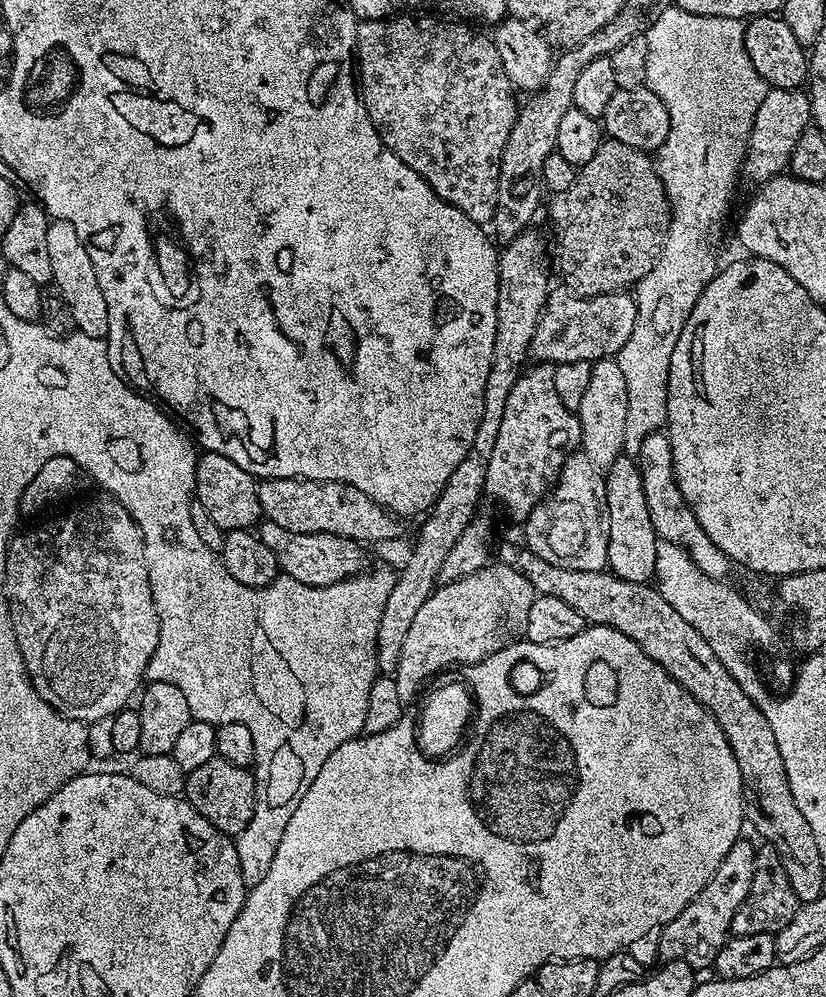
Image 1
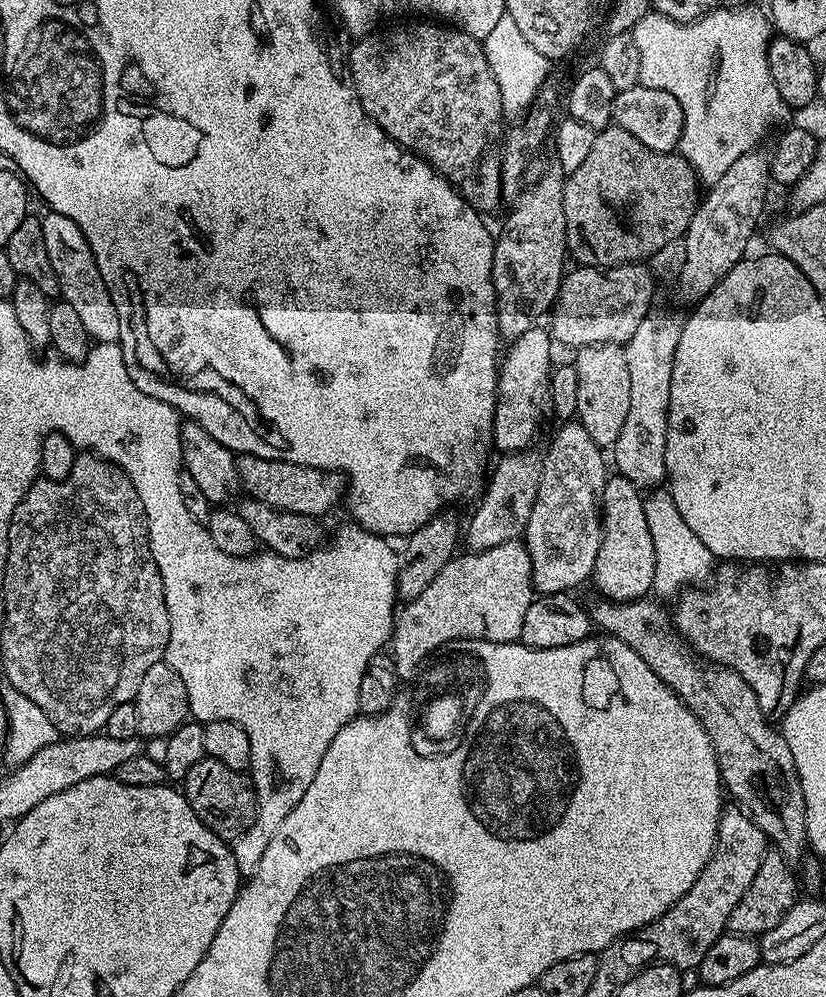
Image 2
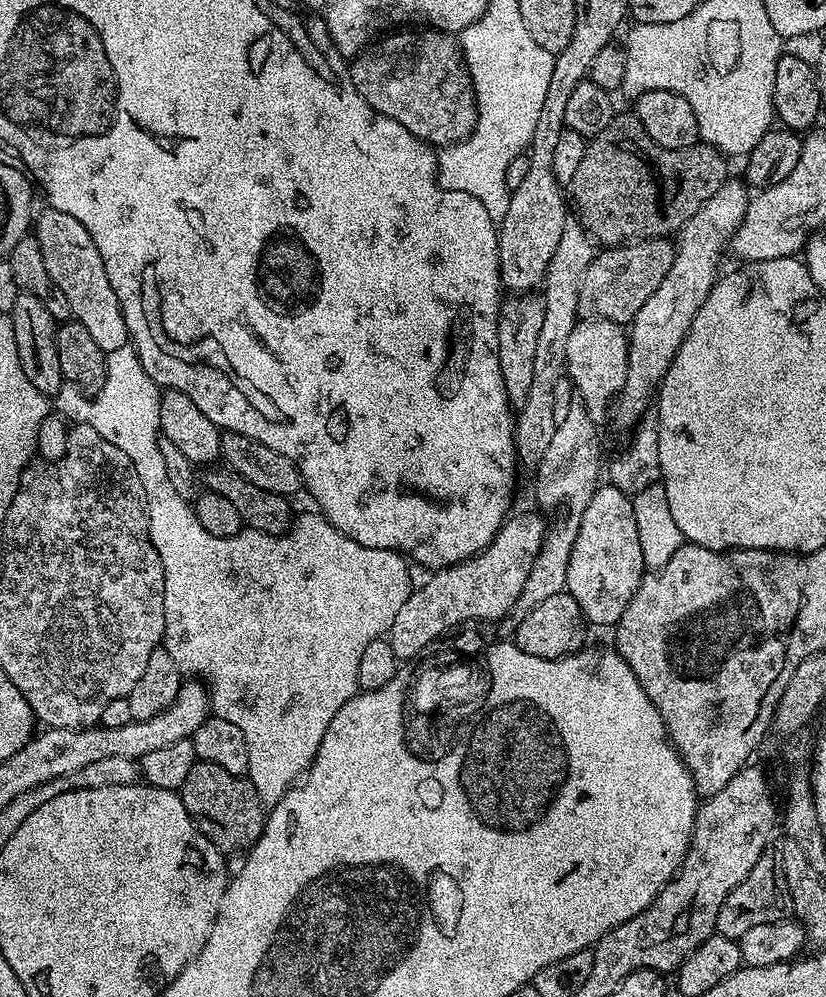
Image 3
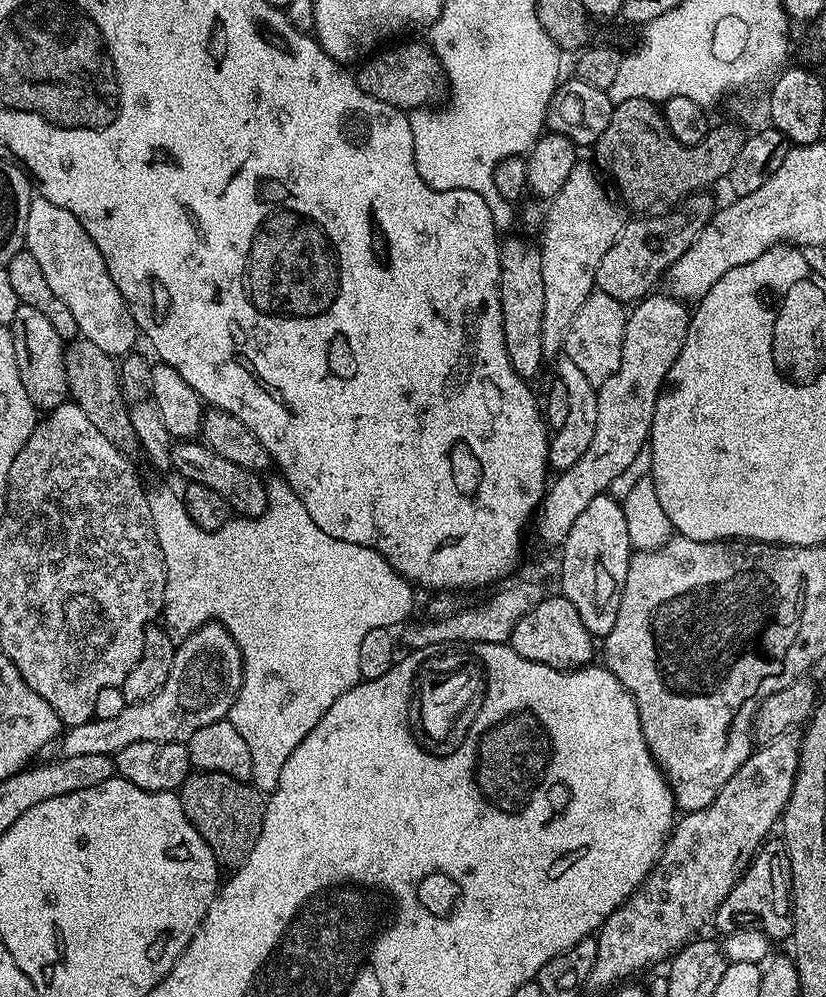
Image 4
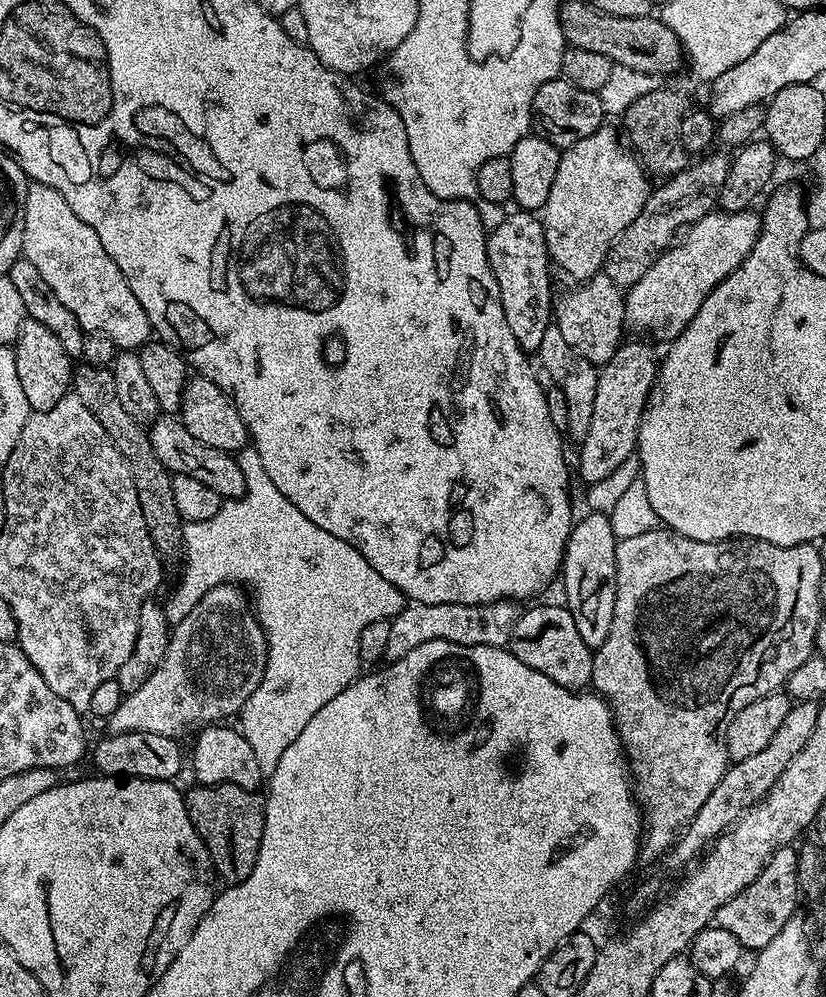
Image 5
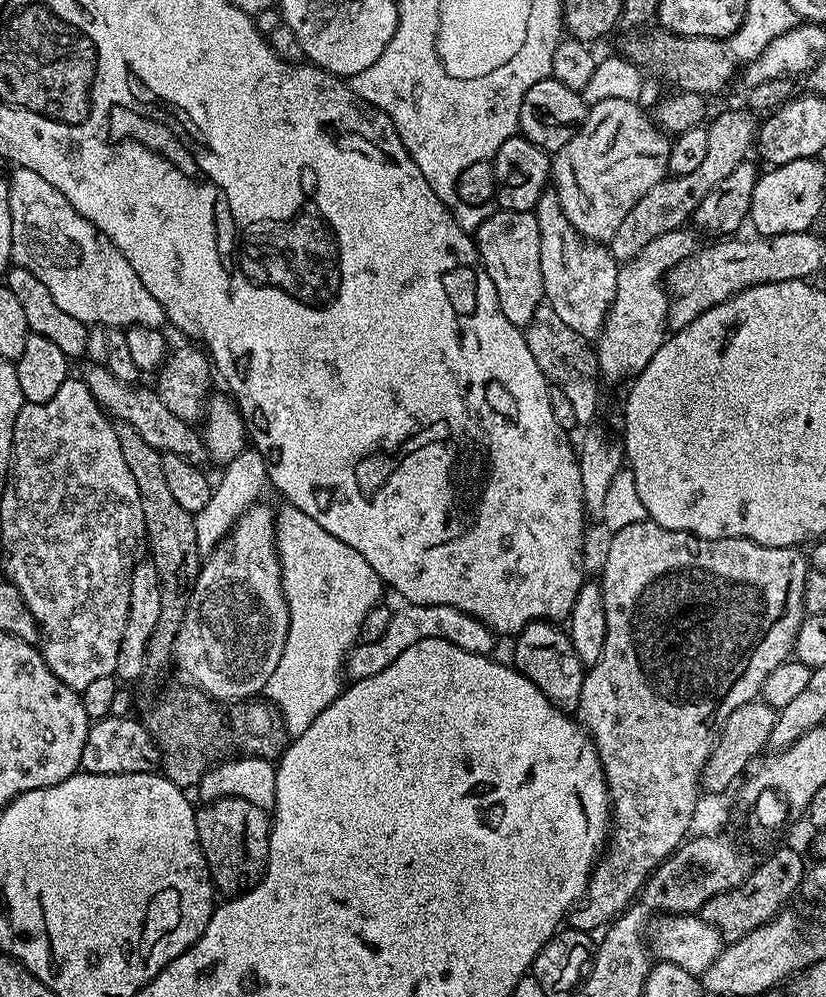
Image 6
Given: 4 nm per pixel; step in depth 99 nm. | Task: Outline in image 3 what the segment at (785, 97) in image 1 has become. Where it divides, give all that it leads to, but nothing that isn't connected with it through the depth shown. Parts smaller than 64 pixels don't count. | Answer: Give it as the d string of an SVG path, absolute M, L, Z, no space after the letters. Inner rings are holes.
M729 178L714 194L714 198L710 198L710 202L706 202L702 210L698 210L698 214L694 214L694 218L690 218L690 222L680 229L680 244L678 240L675 245L676 257L666 278L662 278L658 290L650 294L649 300L643 304L642 310L638 310L630 325L626 382L610 409L610 424L618 431L627 433L635 429L649 411L668 368L694 322L694 314L702 310L702 302L706 302L717 282L721 271L720 259L724 252L726 256L726 249L746 214L749 199L749 185L743 179Z

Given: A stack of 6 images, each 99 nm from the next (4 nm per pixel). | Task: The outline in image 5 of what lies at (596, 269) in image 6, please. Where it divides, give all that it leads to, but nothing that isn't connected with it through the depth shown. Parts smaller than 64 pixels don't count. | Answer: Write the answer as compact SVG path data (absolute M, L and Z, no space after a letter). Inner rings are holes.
M603 274L592 276L589 280L577 283L575 287L573 292L566 293L561 300L559 297L554 308L554 327L562 330L562 338L566 338L566 342L570 342L570 346L582 358L594 365L603 366L610 362L610 358L614 358L625 339L625 293Z

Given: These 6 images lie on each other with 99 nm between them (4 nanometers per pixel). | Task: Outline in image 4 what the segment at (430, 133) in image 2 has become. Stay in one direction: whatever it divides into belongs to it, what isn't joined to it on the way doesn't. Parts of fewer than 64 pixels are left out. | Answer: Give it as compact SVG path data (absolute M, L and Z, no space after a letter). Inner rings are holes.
M404 42L393 43L388 46L393 46L393 48L385 47L380 50L385 50L385 52L377 51L375 54L369 55L359 65L361 68L355 69L354 75L361 92L370 94L390 106L405 110L431 105L433 103L431 100L438 99L440 95L443 97L446 92L444 72L440 68L438 58L432 53L432 49L427 43L400 43Z

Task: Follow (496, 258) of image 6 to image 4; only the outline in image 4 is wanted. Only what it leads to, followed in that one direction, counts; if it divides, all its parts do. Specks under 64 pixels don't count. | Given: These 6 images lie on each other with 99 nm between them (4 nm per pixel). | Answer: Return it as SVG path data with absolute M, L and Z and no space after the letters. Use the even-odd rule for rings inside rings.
M505 239L500 246L500 305L502 306L502 330L506 338L506 354L510 354L510 366L523 380L531 381L540 372L540 363L546 360L542 350L542 314L546 293L542 290L542 258L535 243Z

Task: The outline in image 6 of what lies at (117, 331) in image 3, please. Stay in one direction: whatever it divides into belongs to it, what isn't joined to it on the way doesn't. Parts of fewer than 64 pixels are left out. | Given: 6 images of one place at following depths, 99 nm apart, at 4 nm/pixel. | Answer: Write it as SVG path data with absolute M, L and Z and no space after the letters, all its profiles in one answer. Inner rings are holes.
M13 167L8 176L8 197L10 198L10 230L12 231L12 264L18 268L30 270L46 290L50 290L54 302L58 302L58 307L66 310L66 314L71 314L78 318L78 322L89 326L95 324L105 324L108 330L127 330L133 326L137 328L160 328L165 323L166 317L158 298L146 290L142 278L134 274L134 266L126 262L122 250L106 238L106 234L99 232L97 228L42 174L34 174L34 170Z

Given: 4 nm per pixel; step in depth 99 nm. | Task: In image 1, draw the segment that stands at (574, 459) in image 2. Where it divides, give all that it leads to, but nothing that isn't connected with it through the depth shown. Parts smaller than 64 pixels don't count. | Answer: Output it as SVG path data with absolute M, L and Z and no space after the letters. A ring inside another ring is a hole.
M573 451L565 458L548 495L530 510L522 528L523 543L538 554L538 558L550 562L550 566L579 572L605 571L608 568L608 511L604 472L596 468L583 451Z

